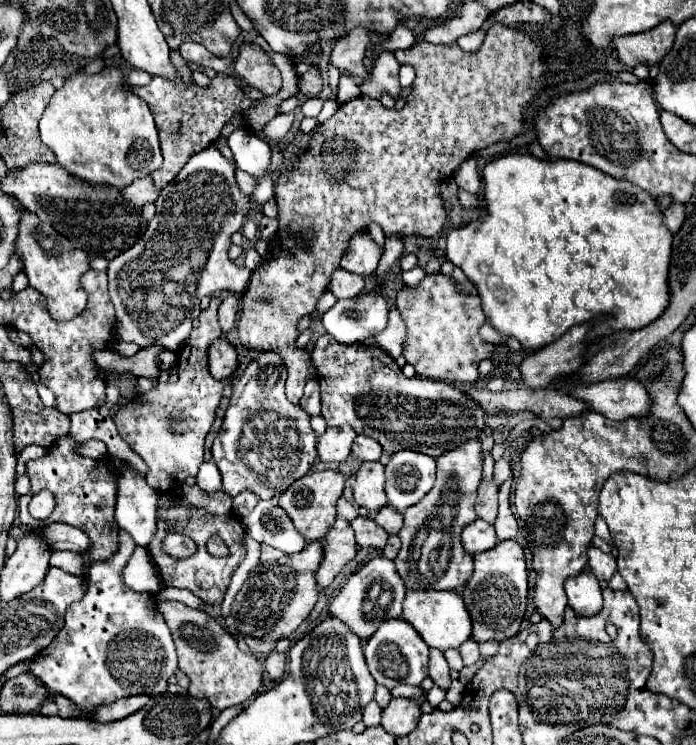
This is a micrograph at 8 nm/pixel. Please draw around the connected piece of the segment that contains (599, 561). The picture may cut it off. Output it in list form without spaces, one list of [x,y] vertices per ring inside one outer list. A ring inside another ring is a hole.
[[[591,546],[591,548],[589,548],[589,568],[591,568],[591,572],[593,572],[599,580],[611,580],[611,576],[613,576],[615,570],[617,570],[615,556],[613,556],[613,554],[605,554],[605,552],[601,552],[599,548]]]

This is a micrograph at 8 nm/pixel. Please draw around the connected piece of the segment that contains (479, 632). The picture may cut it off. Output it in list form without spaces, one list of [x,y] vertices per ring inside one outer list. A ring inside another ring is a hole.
[[[515,540],[497,542],[495,548],[473,554],[473,574],[465,584],[463,600],[471,616],[473,632],[471,640],[505,640],[521,630],[521,622],[527,608],[529,572],[525,566],[525,552]]]

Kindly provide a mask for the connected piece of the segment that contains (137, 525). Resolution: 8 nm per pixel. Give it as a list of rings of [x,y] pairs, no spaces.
[[[121,468],[117,474],[117,504],[115,504],[115,522],[121,530],[129,532],[137,546],[147,548],[151,536],[155,534],[155,522],[157,522],[157,504],[159,504],[159,492],[153,490],[141,474],[131,472],[131,468]]]

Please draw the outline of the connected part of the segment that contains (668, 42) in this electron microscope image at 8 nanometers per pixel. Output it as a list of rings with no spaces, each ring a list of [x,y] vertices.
[[[661,22],[659,26],[631,36],[615,38],[615,50],[619,52],[619,60],[631,68],[637,64],[659,64],[663,56],[671,50],[675,40],[675,26],[671,22]]]

